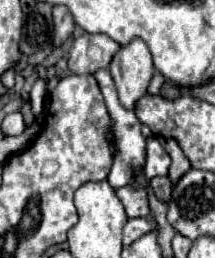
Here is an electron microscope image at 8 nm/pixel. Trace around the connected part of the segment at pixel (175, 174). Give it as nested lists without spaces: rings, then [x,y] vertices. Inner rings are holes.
[[[163,138],[163,146],[171,156],[171,168],[169,168],[169,178],[175,184],[191,166],[189,166],[189,158],[183,154],[183,150],[179,148],[179,144],[173,138]]]

